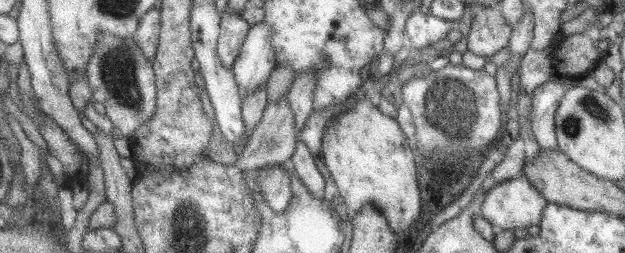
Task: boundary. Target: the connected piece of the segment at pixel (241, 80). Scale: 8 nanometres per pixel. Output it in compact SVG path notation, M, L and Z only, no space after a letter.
M262 20L252 26L235 61L234 73L243 92L256 91L267 85L272 70L278 65L273 46L275 32L267 23Z

